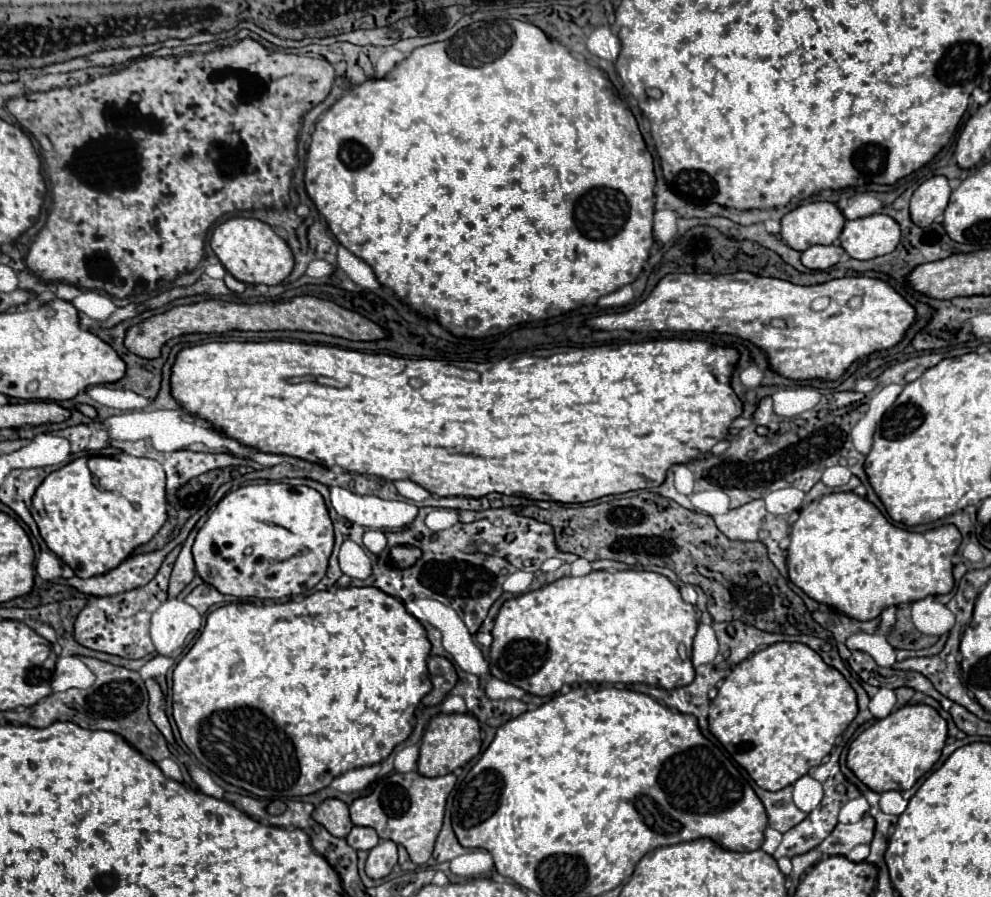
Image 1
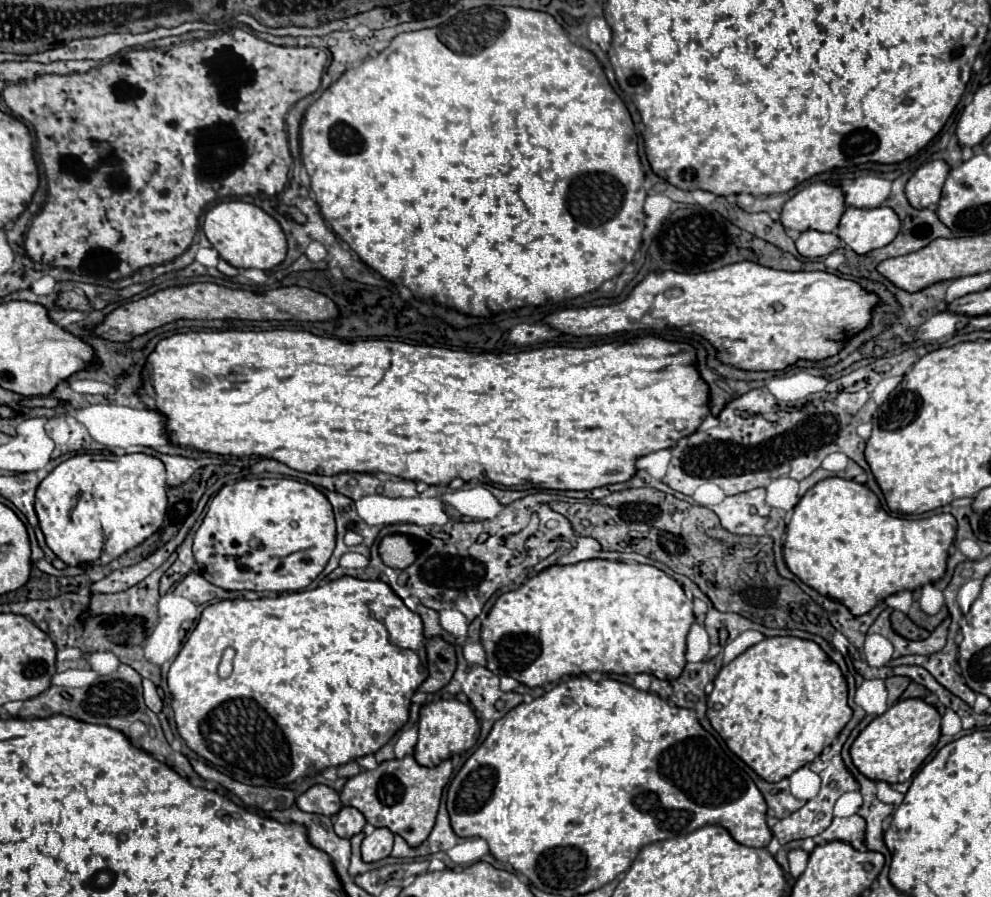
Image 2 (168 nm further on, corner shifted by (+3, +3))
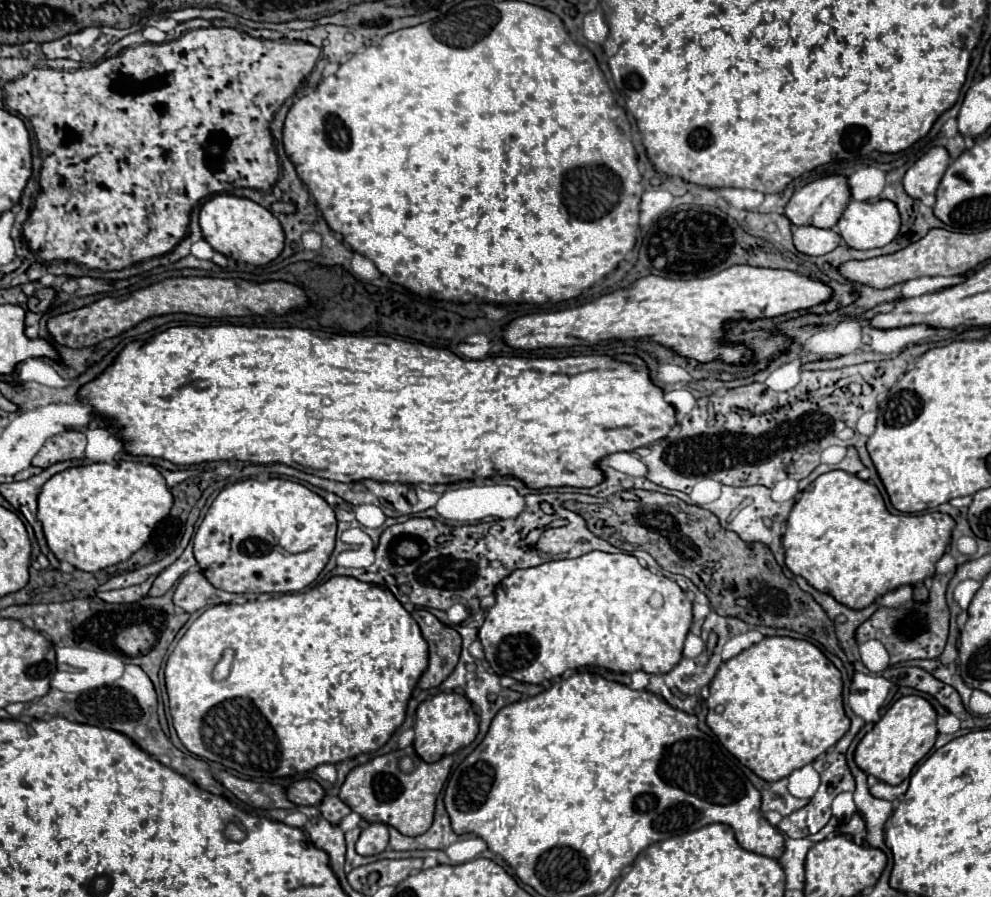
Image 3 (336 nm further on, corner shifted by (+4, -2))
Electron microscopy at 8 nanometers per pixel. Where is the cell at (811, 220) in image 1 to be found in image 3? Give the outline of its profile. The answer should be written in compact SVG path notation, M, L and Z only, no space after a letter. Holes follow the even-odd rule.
M830 175L824 179L816 179L796 191L784 207L784 215L796 227L812 225L832 229L836 227L850 199L852 195L846 177Z

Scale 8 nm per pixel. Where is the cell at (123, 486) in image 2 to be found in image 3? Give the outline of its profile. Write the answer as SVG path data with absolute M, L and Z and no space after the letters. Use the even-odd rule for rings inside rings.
M126 459L68 467L50 477L38 495L38 519L50 551L60 561L92 573L118 565L142 549L170 507L172 495L162 473Z

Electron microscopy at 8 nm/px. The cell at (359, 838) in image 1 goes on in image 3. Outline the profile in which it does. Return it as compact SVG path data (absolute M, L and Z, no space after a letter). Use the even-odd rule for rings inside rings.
M330 795L324 797L324 801L320 803L318 809L322 811L324 819L334 825L340 825L340 821L350 813L350 807L346 803L342 803L338 797L330 797Z

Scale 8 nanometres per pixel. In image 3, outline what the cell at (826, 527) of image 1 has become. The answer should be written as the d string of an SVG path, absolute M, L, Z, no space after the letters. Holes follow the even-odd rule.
M830 471L810 483L790 511L786 535L782 539L786 549L786 567L794 575L804 577L820 593L828 593L838 603L858 611L888 591L894 591L902 585L916 585L928 577L934 577L936 563L946 553L954 525L956 523L950 515L938 511L926 515L888 513L880 491L872 483L862 481L846 471Z

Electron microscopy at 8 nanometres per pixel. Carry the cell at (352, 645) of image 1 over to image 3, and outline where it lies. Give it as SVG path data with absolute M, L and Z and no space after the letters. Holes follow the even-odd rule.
M332 577L330 581L316 585L304 593L286 593L280 597L272 597L266 601L266 593L258 598L248 600L245 594L240 595L240 601L221 603L206 609L184 633L184 637L176 643L172 655L166 663L166 691L170 713L174 717L174 729L182 741L182 745L196 757L218 763L228 771L234 771L242 779L258 781L258 783L280 783L286 777L294 777L298 773L312 771L322 763L340 763L346 759L354 759L362 753L374 753L392 737L392 733L402 725L406 715L406 703L412 697L412 691L426 671L428 663L428 645L420 633L414 617L400 605L400 601L388 591L372 583L362 583L354 577ZM224 649L234 649L234 661L230 675L224 681L212 679L212 669L222 657Z

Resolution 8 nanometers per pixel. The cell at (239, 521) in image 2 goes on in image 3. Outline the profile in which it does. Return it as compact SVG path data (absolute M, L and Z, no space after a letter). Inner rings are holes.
M246 479L226 487L210 505L194 535L194 557L206 579L228 593L296 593L316 581L336 541L336 517L330 505L308 487L290 479Z

